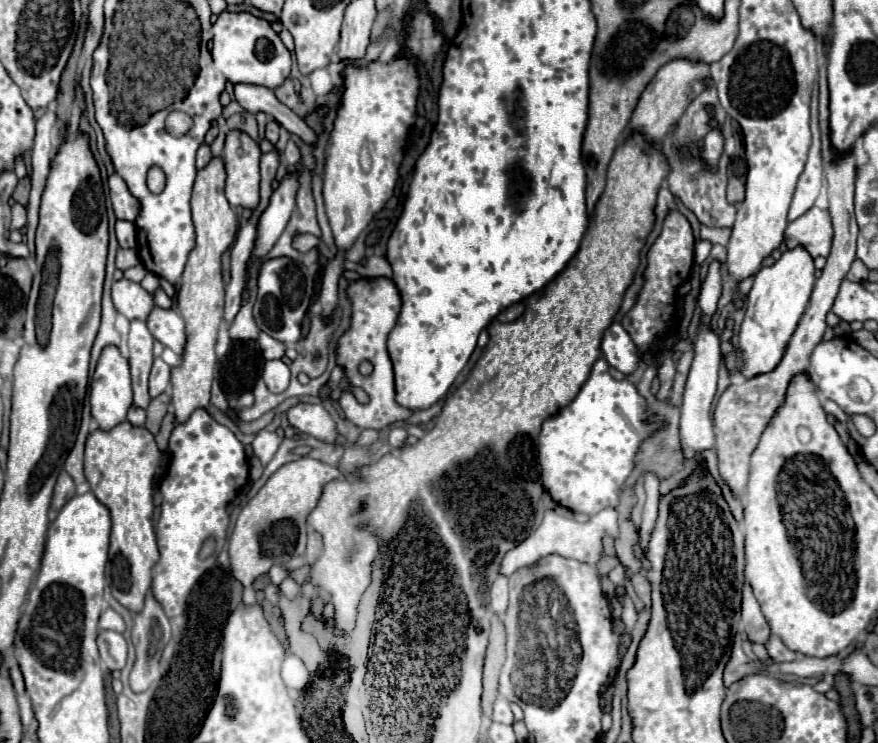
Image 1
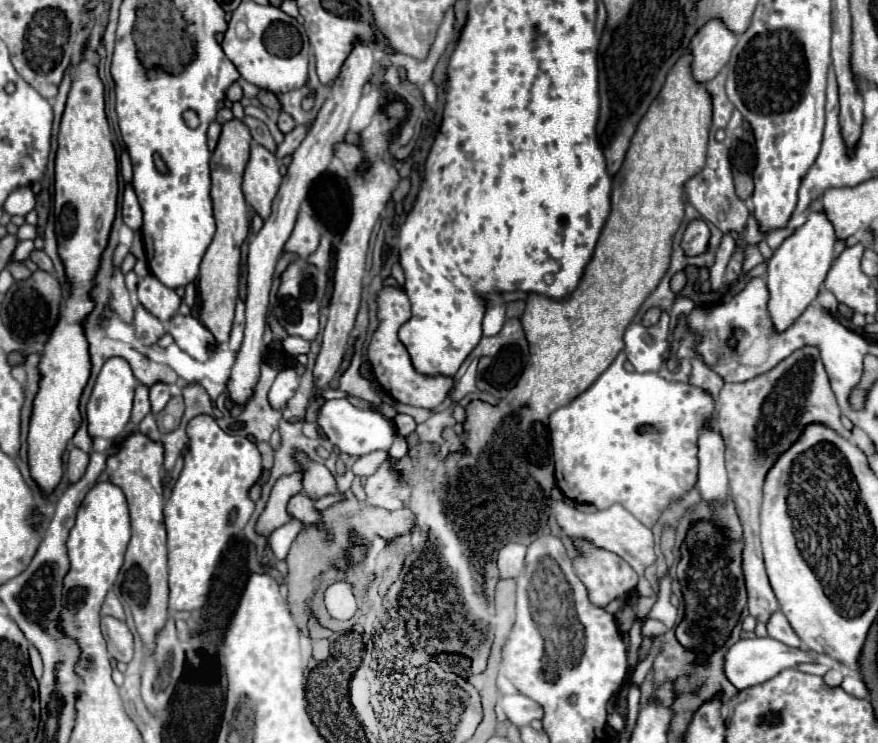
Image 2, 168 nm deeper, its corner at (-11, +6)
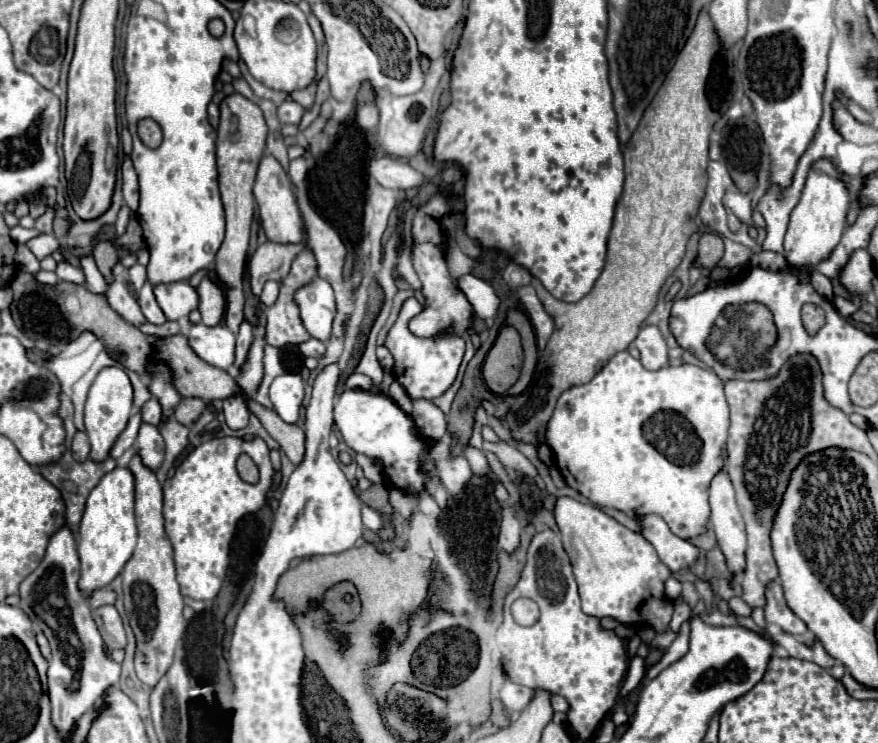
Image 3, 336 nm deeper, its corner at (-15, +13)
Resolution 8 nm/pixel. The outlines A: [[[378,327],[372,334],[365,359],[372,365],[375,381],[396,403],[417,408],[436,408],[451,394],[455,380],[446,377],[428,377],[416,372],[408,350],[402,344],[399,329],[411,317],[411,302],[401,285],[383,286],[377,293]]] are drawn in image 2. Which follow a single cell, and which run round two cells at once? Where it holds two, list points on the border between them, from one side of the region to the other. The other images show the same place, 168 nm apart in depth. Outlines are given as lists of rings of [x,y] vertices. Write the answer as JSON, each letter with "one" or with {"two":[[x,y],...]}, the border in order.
{"A":"one"}

